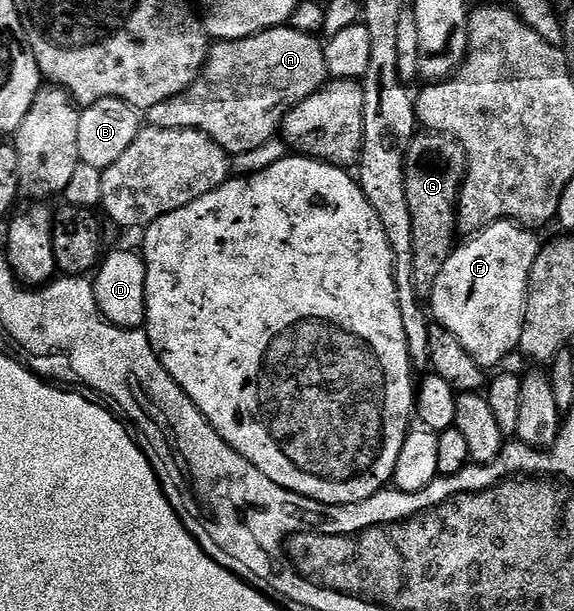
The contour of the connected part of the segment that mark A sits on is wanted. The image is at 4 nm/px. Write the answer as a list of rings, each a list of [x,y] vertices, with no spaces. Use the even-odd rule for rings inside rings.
[[[288,26],[268,28],[247,38],[216,41],[208,49],[205,65],[196,82],[177,96],[159,102],[159,106],[148,108],[147,124],[163,130],[196,130],[234,158],[274,139],[286,114],[299,106],[299,102],[315,94],[326,82],[325,50],[317,36],[308,36]]]

